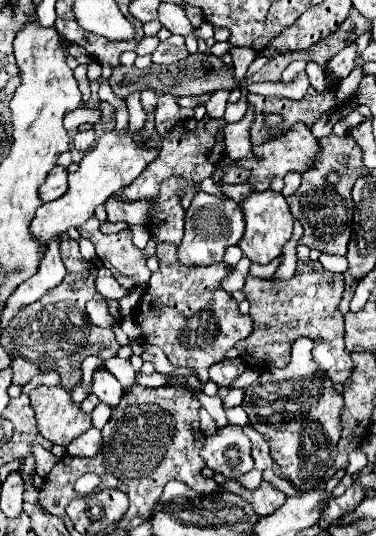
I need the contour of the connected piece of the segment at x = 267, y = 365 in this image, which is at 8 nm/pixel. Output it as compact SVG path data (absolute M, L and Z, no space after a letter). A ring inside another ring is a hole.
M310 260L298 262L296 274L290 280L270 282L247 276L244 292L252 304L252 318L256 318L256 326L246 340L236 344L240 358L258 370L286 368L294 340L298 336L310 336L314 338L314 362L320 366L320 370L324 370L334 384L346 382L350 378L350 370L354 370L354 362L344 346L344 316L338 308L345 287L342 278L342 273L328 272L320 262ZM276 302L280 302L280 324L274 306ZM264 304L268 304L266 310Z

